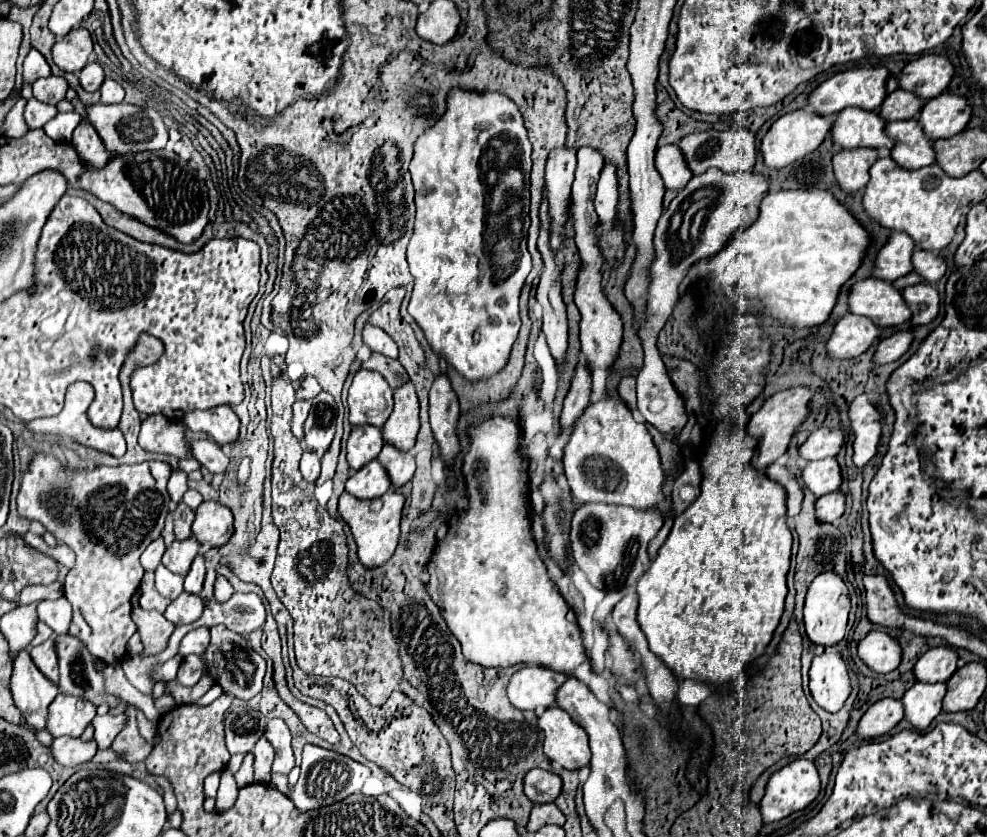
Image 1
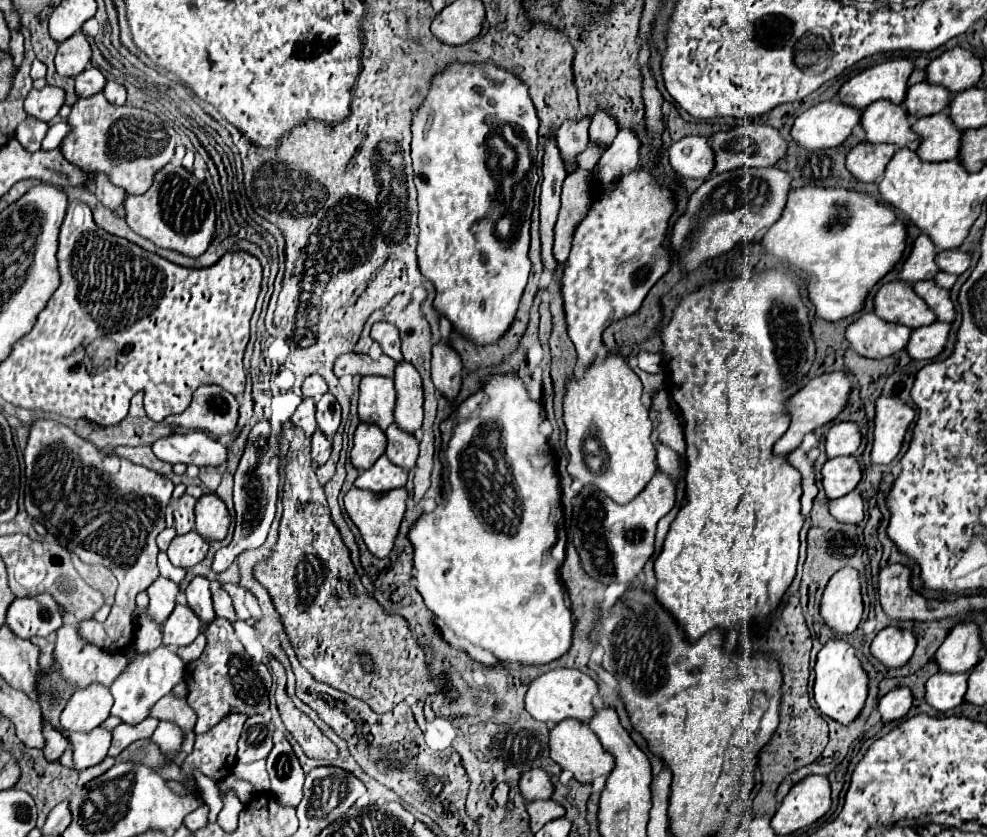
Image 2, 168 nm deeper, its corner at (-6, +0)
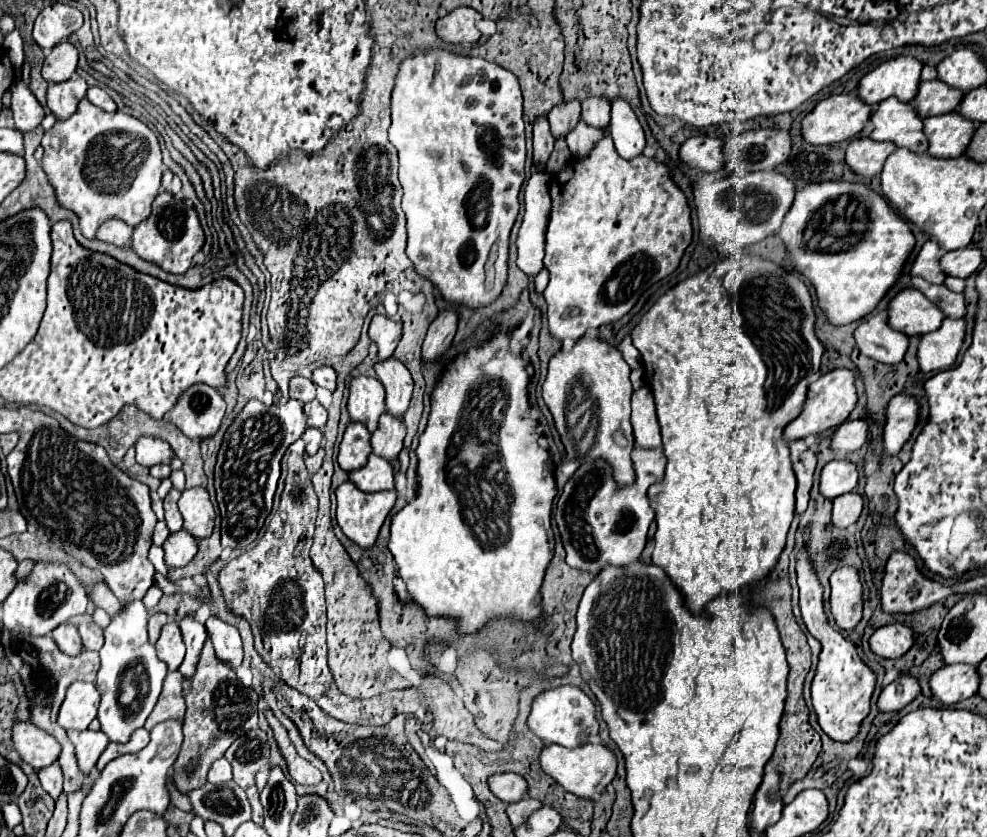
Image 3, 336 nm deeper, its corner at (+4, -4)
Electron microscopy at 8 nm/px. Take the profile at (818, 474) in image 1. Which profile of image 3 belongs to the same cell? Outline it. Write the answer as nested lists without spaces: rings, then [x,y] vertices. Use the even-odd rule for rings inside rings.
[[[832,460],[820,472],[820,492],[828,500],[852,492],[856,484],[858,468],[848,460]]]

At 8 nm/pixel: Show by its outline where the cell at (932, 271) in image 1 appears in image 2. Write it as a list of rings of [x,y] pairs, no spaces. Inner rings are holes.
[[[956,248],[956,250],[942,250],[942,254],[938,254],[936,262],[942,268],[942,272],[962,274],[970,266],[970,254],[960,250],[960,248]]]

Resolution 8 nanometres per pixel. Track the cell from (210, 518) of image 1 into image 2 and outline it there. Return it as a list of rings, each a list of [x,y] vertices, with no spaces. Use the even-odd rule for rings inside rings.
[[[202,494],[196,502],[196,530],[206,540],[222,540],[230,526],[226,504],[216,494]]]

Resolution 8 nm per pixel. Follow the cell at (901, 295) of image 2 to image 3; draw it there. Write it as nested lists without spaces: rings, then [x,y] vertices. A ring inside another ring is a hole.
[[[914,288],[900,290],[888,302],[888,324],[908,336],[920,336],[940,326],[944,314]]]

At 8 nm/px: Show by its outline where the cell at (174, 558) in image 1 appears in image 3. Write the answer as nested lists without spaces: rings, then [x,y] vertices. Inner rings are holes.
[[[186,530],[170,534],[170,538],[164,542],[164,560],[168,568],[180,568],[186,566],[198,552],[196,548],[196,538],[188,534]]]

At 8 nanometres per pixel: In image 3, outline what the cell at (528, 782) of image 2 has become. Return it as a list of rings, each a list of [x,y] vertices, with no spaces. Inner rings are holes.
[[[494,774],[494,778],[490,778],[490,788],[494,796],[506,804],[518,802],[528,794],[528,782],[520,774]]]

